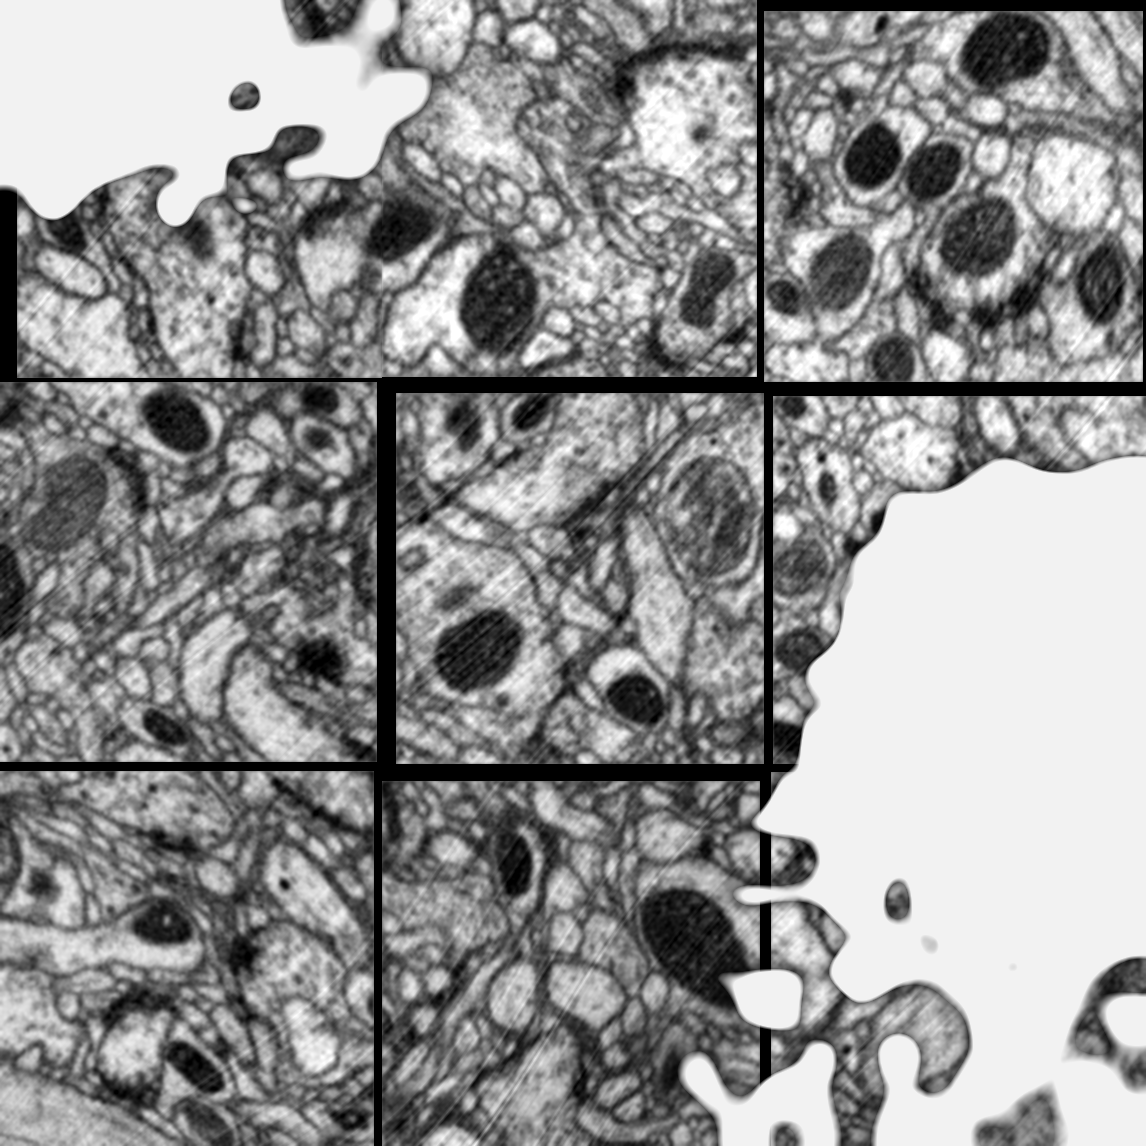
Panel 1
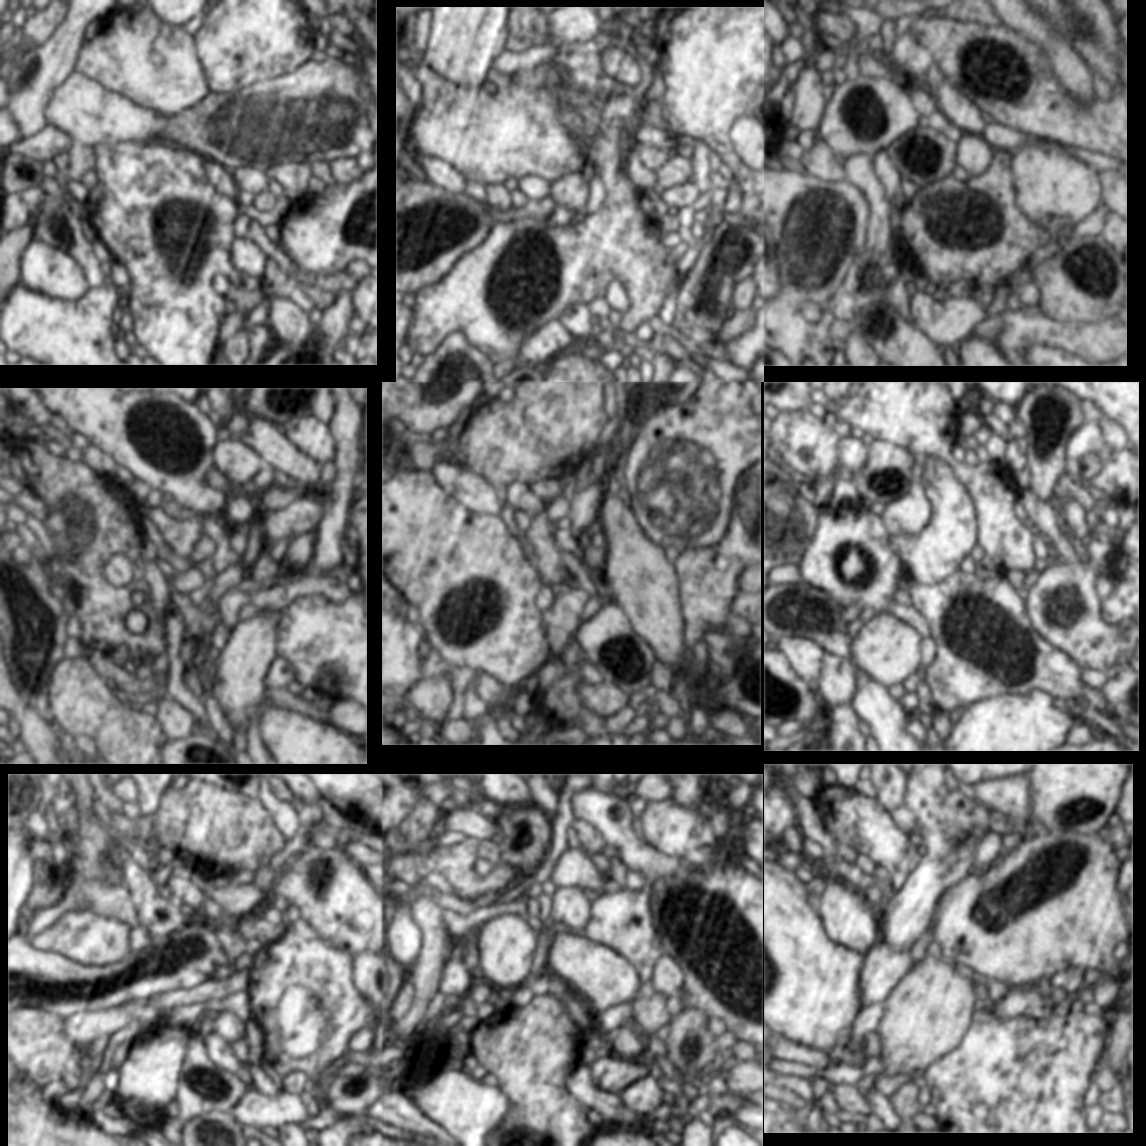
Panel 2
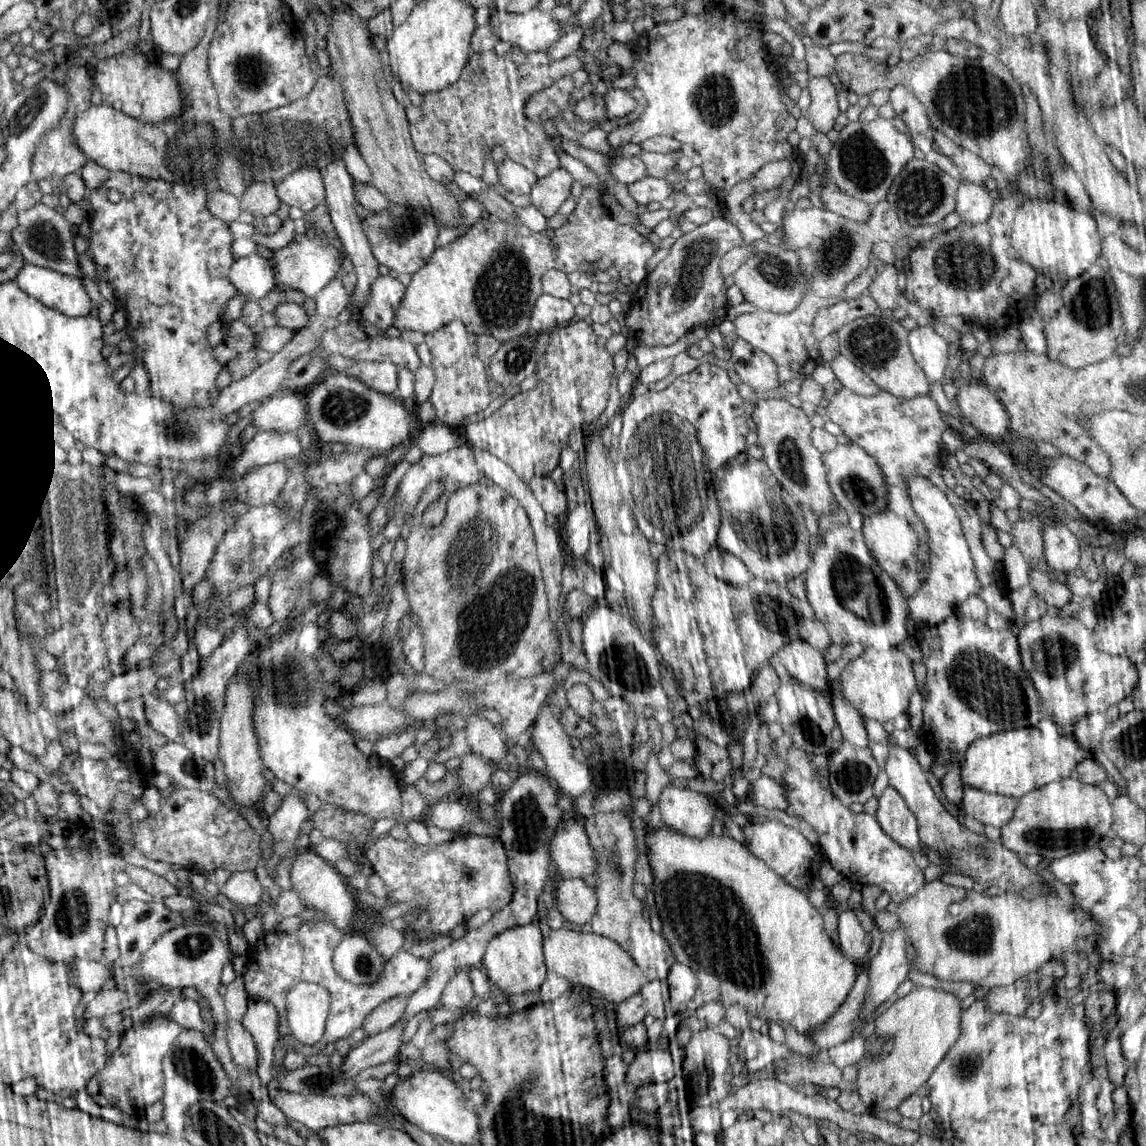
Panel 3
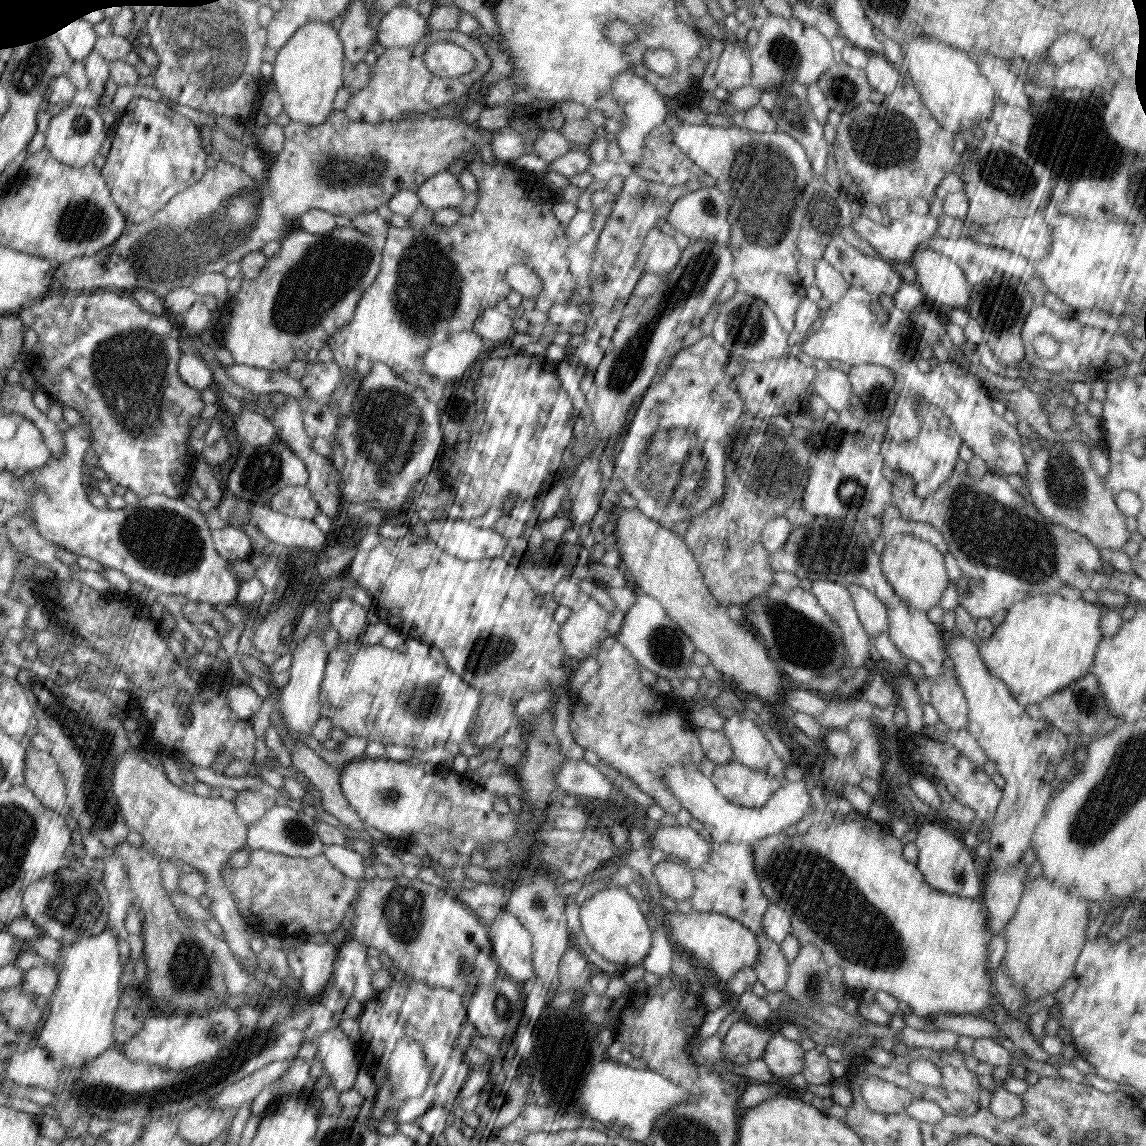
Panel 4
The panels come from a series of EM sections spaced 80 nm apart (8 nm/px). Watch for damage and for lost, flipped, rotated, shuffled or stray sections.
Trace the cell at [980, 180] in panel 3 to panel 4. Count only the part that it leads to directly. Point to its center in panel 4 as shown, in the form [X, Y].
[853, 24]

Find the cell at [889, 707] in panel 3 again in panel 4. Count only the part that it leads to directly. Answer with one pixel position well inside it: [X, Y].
[918, 573]

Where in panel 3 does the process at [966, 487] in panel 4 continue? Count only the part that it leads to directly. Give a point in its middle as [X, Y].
[978, 687]

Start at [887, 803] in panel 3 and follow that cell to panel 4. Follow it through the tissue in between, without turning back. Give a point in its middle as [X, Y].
[948, 698]

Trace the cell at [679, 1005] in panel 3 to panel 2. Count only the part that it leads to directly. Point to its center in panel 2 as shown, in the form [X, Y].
[668, 978]

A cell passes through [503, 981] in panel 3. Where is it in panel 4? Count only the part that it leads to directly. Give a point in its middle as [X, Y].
[614, 923]

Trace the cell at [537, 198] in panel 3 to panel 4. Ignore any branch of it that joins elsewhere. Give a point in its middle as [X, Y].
[442, 190]

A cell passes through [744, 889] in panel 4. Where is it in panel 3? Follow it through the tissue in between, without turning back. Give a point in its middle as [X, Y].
[621, 919]

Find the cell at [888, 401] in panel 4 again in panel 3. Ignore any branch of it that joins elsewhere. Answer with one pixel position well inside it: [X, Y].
[855, 477]

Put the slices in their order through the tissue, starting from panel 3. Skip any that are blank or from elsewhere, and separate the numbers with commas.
3, 1, 2, 4

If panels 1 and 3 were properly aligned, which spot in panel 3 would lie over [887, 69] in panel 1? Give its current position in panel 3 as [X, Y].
[880, 76]

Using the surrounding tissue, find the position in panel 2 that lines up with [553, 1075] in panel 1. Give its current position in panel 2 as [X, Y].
[549, 1040]

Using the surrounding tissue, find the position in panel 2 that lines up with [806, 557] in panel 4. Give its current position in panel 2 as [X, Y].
[783, 610]

